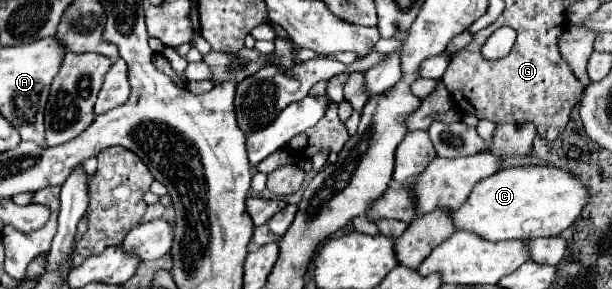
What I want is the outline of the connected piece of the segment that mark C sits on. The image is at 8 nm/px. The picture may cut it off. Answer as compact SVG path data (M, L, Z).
M512 167L478 181L466 203L452 213L452 223L456 229L470 231L486 241L554 237L576 221L586 201L588 189L558 167Z

